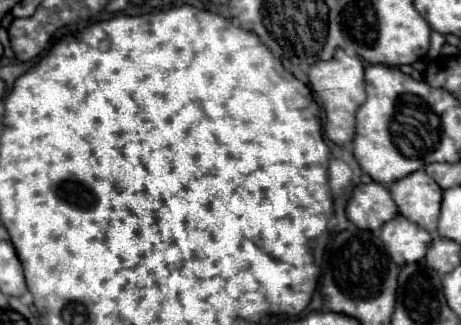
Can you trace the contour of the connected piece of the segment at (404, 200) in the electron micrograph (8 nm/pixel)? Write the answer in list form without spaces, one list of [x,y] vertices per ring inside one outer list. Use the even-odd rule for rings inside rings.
[[[416,170],[414,174],[392,182],[390,194],[404,218],[410,218],[430,234],[436,234],[442,188],[424,170]]]

